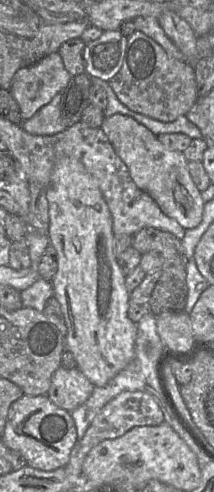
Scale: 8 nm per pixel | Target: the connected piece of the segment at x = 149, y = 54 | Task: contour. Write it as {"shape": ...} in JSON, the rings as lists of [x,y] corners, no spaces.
{"shape":[[[138,30],[128,37],[121,69],[109,85],[127,108],[162,122],[173,122],[186,115],[198,99],[193,64],[168,55],[157,42]]]}

